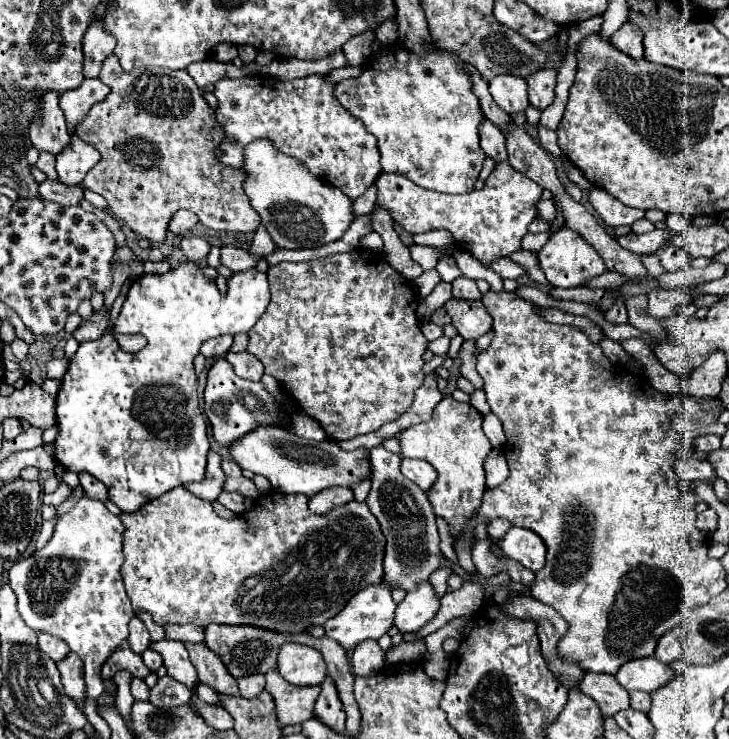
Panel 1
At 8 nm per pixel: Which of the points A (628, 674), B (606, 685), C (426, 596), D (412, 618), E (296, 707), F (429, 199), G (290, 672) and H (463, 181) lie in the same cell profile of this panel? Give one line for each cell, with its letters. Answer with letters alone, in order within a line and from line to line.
A
B
C D
E
F
G
H

